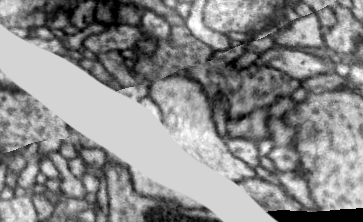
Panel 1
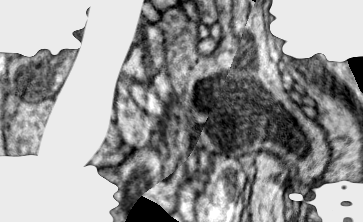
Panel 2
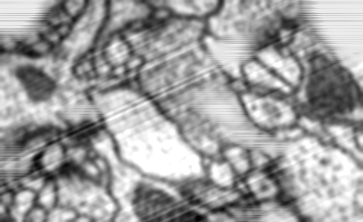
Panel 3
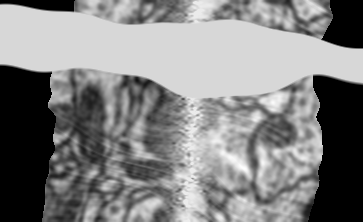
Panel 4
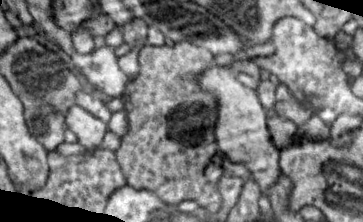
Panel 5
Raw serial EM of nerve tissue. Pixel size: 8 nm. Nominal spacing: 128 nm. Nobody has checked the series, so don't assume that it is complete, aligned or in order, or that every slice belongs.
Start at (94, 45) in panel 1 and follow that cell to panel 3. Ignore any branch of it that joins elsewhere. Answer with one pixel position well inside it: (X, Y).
(117, 53)

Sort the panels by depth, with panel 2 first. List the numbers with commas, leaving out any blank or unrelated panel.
2, 4, 5, 3, 1

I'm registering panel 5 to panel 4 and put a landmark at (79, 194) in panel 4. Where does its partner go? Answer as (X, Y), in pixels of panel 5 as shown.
(150, 4)

